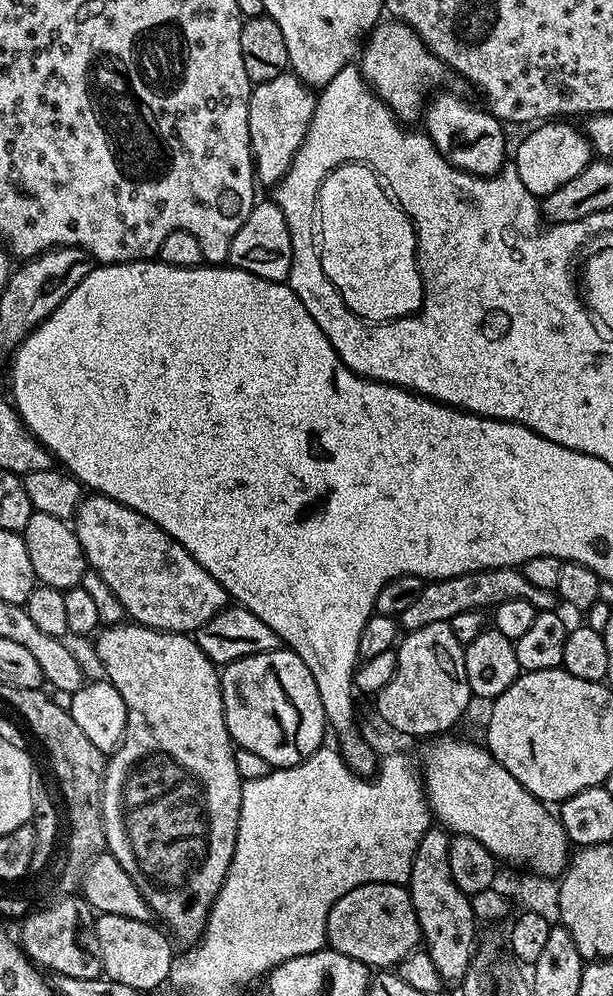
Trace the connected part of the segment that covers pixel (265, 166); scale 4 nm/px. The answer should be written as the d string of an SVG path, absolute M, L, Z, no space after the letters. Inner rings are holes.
M291 71L253 87L248 103L248 133L254 175L261 185L275 186L290 170L290 162L294 162L294 154L298 154L298 146L312 121L316 98L317 93Z

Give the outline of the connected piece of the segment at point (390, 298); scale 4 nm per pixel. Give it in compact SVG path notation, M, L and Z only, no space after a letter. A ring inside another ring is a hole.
M343 164L328 173L324 177L320 193L316 199L316 216L320 220L320 236L318 232L318 251L320 254L320 265L326 274L326 278L330 278L330 282L340 291L344 299L344 305L349 308L352 313L360 317L365 322L383 322L385 320L397 320L403 316L411 316L414 312L419 312L424 305L424 283L420 277L420 271L416 265L416 231L412 225L412 219L400 209L400 205L392 199L387 187L382 183L379 176L372 171L366 164Z

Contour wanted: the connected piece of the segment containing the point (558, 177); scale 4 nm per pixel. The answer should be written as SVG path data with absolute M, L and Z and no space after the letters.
M540 122L531 129L532 132L520 145L514 148L514 167L522 186L530 190L537 198L550 195L555 188L570 182L574 174L582 174L586 166L594 159L592 143L579 127L572 122Z

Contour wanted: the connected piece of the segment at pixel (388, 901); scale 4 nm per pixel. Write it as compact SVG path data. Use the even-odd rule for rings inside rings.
M363 884L350 890L350 894L342 894L342 898L334 902L328 915L327 943L334 950L350 958L358 958L363 964L376 970L388 970L393 966L399 966L411 952L417 951L421 943L418 918L414 914L412 895L407 887L403 884Z

